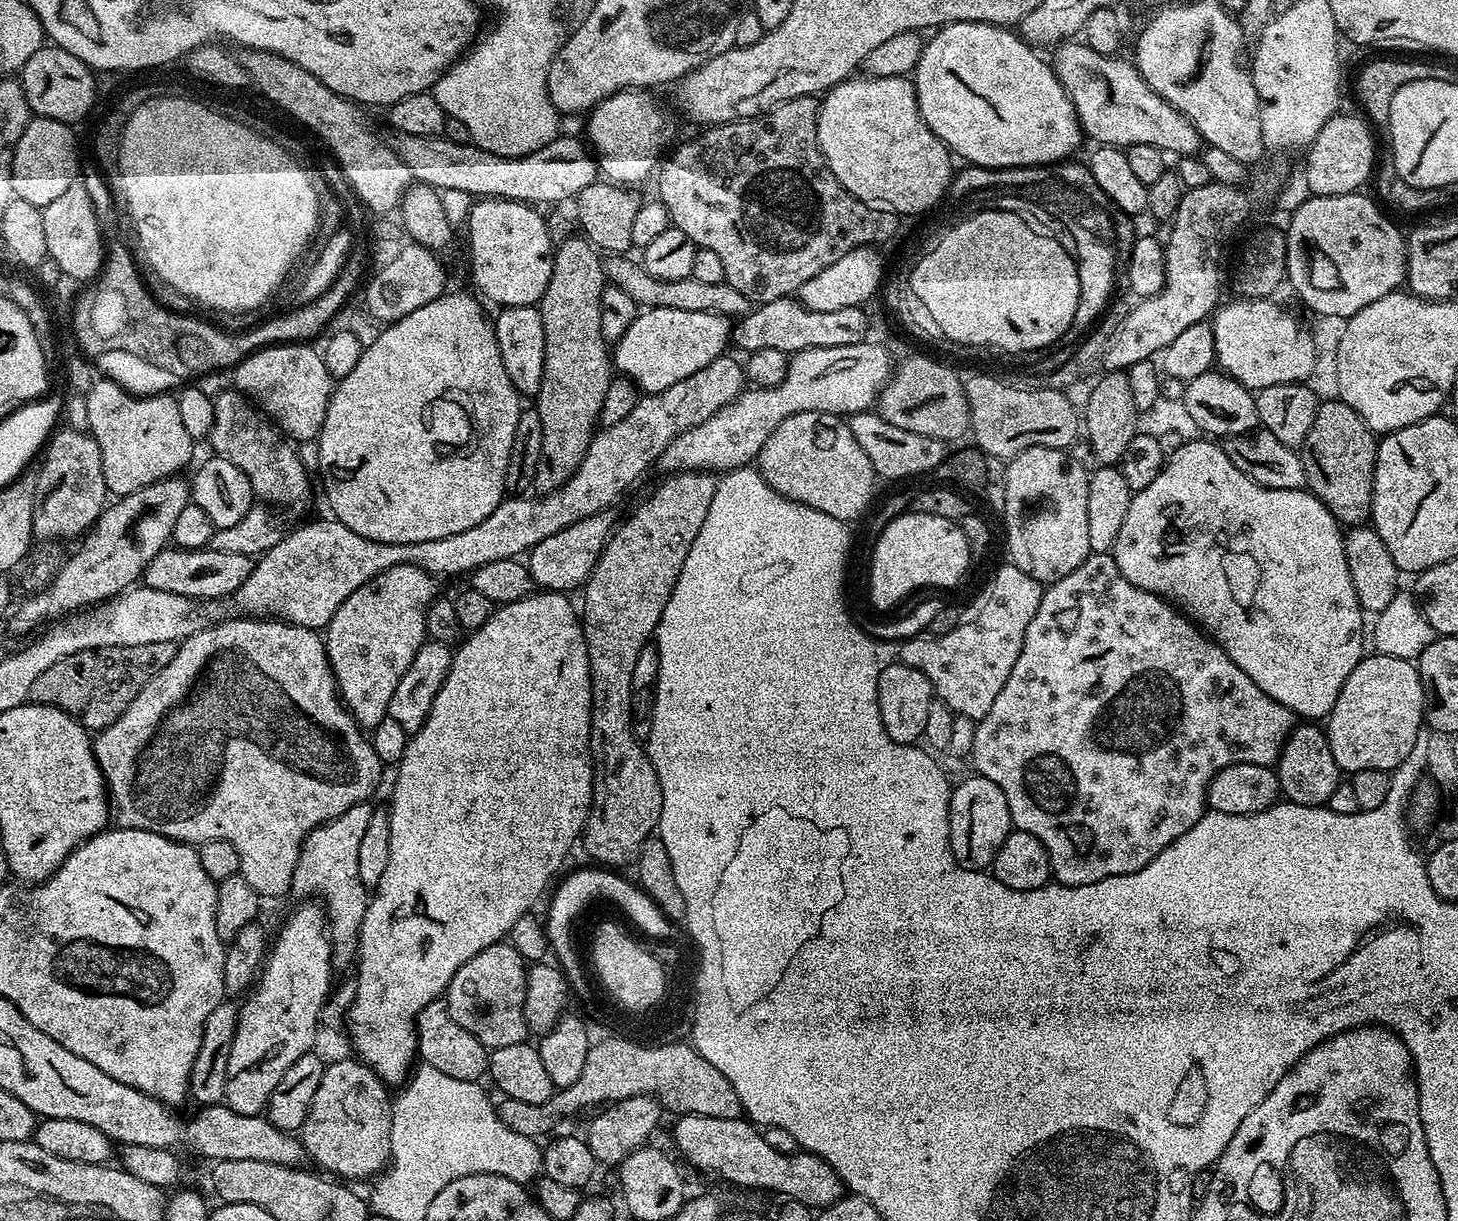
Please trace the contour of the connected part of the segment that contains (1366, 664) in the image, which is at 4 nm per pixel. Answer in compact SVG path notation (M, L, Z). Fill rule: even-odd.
M1379 654L1365 655L1364 659L1358 662L1358 666L1354 666L1354 670L1350 670L1350 678L1346 678L1346 682L1342 686L1342 690L1338 694L1338 702L1334 702L1332 712L1326 717L1326 731L1328 741L1330 742L1330 750L1334 754L1334 762L1338 762L1341 773L1351 774L1358 770L1382 770L1386 773L1391 773L1393 768L1405 760L1410 754L1410 750L1414 750L1414 746L1421 739L1420 728L1424 724L1424 691L1422 690L1422 682L1420 675L1416 669L1415 663L1402 658L1390 658Z

